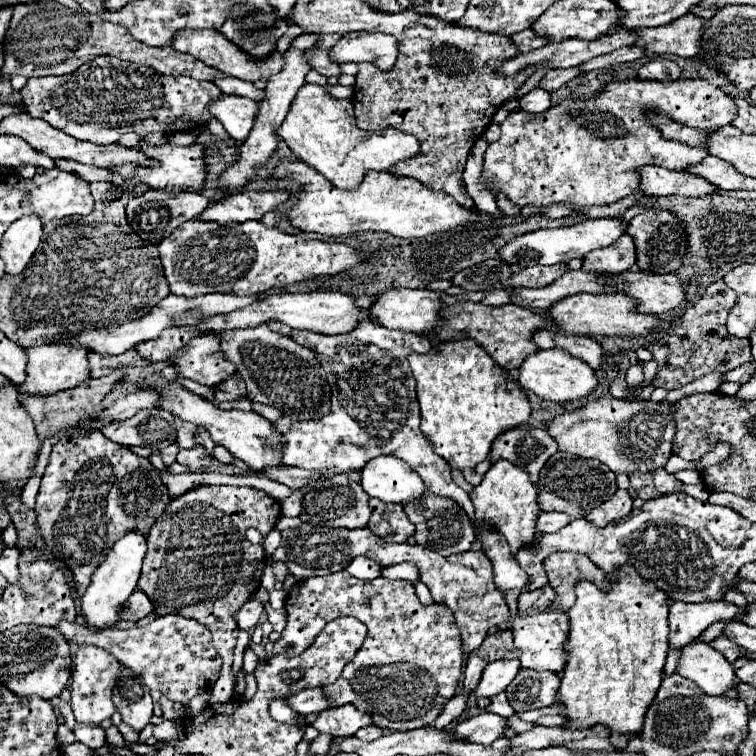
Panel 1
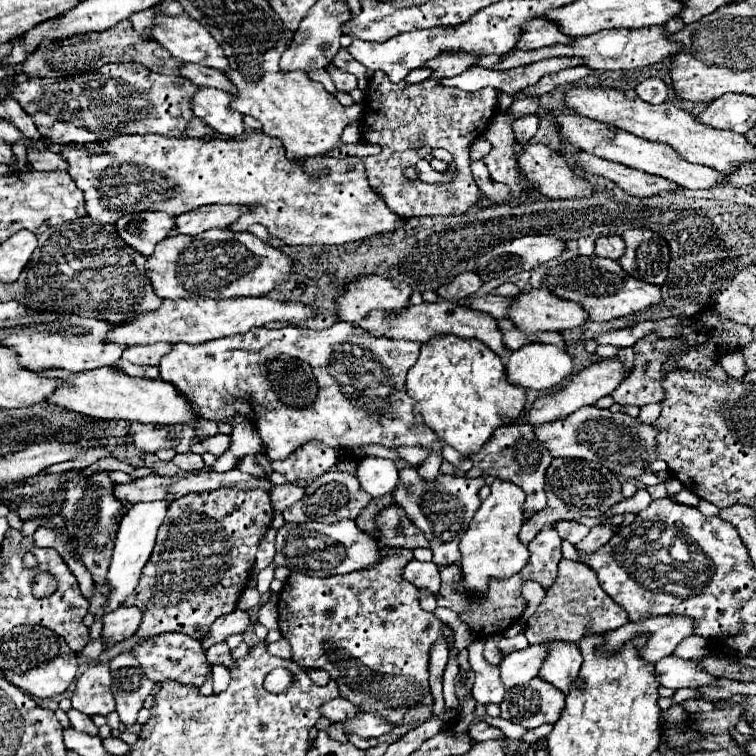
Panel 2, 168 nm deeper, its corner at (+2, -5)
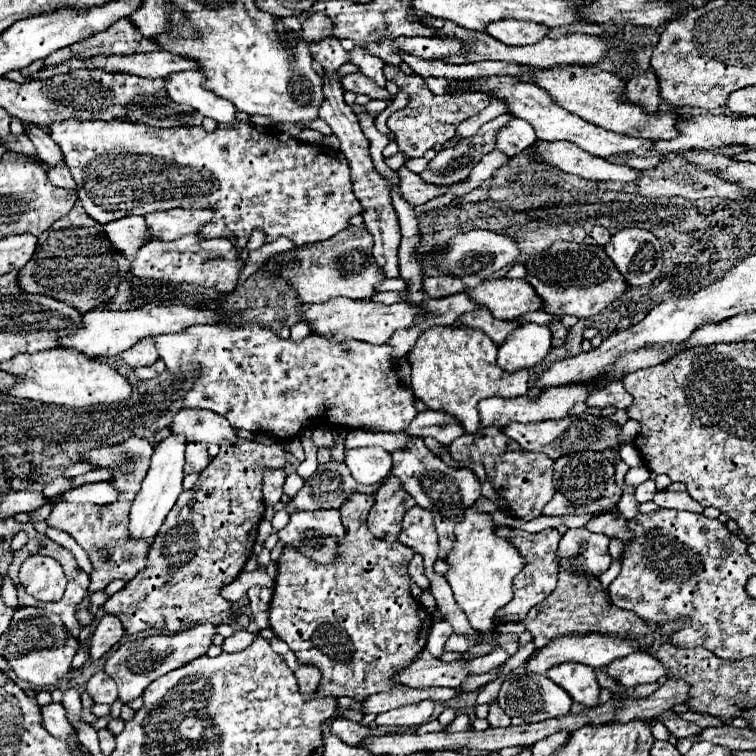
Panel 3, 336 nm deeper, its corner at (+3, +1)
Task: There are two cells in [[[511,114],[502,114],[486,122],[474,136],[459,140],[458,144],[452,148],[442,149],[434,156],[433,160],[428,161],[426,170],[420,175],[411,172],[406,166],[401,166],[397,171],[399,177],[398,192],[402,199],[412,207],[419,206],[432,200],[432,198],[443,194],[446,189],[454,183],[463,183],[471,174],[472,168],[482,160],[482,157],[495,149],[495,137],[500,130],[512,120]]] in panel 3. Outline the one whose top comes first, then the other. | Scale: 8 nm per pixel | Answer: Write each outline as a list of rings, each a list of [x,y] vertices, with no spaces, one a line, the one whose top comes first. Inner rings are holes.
[[[507,113],[497,116],[486,122],[474,136],[459,140],[452,148],[442,149],[433,160],[428,161],[426,170],[420,172],[422,181],[436,187],[463,183],[482,157],[495,149],[498,130],[506,126],[512,117]]]
[[[401,166],[397,171],[399,177],[398,192],[402,199],[412,207],[419,206],[432,200],[432,198],[446,192],[446,187],[436,187],[435,184],[427,184],[422,181],[420,175],[411,172],[406,166]]]

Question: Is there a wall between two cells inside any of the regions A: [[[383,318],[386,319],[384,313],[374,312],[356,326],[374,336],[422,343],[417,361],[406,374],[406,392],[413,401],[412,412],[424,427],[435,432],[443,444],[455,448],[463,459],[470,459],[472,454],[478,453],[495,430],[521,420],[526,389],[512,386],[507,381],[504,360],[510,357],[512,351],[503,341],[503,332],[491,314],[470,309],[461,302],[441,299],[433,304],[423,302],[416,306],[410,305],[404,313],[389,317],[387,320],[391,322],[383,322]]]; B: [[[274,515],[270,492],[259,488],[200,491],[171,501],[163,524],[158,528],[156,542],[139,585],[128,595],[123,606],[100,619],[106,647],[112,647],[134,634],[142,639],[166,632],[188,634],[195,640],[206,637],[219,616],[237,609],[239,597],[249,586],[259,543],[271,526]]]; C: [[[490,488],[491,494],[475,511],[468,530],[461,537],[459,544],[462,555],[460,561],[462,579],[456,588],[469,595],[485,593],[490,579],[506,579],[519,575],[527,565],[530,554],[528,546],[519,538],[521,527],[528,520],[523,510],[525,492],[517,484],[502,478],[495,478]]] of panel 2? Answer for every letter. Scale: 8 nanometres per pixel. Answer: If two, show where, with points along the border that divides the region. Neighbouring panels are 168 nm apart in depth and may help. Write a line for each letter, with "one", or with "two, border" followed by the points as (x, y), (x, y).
A: two, border (422, 343), (441, 334), (474, 338), (492, 349), (503, 360)
B: two, border (123, 605), (135, 605), (142, 614), (136, 633)
C: one

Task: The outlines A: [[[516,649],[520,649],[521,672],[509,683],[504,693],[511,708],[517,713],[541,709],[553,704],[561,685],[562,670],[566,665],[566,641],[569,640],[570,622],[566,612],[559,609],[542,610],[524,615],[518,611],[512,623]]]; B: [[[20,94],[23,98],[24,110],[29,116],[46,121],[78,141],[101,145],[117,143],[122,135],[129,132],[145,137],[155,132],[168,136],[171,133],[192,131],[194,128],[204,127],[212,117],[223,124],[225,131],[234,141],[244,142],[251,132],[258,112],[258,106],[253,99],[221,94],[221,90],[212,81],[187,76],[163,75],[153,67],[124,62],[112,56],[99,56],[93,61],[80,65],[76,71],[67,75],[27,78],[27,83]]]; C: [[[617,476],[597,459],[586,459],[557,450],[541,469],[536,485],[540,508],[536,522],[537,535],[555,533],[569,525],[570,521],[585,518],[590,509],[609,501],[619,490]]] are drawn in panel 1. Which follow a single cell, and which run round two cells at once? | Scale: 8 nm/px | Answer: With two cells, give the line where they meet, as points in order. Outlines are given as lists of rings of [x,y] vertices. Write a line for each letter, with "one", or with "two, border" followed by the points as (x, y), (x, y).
A: two, border (522, 668), (533, 668), (539, 671), (550, 670), (560, 675)
B: two, border (222, 94), (214, 98), (207, 105), (207, 110), (212, 116)
C: two, border (540, 512), (560, 511), (568, 514), (573, 519)

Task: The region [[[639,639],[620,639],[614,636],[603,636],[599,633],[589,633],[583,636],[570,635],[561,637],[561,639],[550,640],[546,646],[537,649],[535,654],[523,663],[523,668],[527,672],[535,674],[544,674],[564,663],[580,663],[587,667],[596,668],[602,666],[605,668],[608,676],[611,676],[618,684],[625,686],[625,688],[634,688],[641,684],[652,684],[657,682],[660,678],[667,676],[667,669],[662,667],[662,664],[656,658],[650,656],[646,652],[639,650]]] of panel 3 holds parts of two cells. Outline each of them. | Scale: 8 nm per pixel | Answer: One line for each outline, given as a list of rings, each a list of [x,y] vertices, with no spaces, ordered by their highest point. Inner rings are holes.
[[[594,632],[583,636],[564,636],[561,637],[561,639],[550,640],[546,646],[537,649],[536,653],[532,654],[532,656],[523,663],[523,668],[527,672],[544,674],[549,671],[550,668],[564,663],[580,663],[592,668],[596,668],[597,666],[605,667],[605,665],[610,664],[610,662],[639,650],[640,642],[639,639],[620,639],[614,636],[599,635],[599,633]]]
[[[637,650],[605,665],[605,671],[618,684],[634,688],[641,684],[652,684],[667,676],[667,669],[656,658]]]

